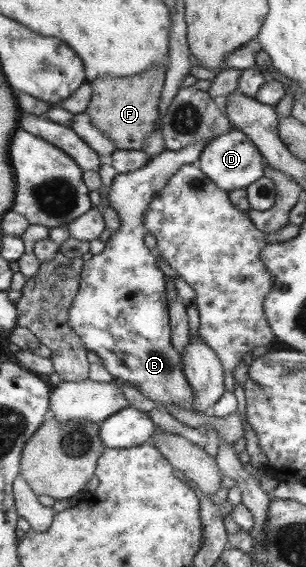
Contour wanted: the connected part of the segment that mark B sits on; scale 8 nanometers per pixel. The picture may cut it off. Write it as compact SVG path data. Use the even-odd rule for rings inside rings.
M191 142L175 151L161 150L158 154L135 171L116 173L107 192L107 201L119 218L119 227L111 231L111 235L101 253L93 255L83 262L78 291L68 310L68 325L71 332L81 340L85 350L99 356L100 364L113 376L113 380L121 380L135 387L145 398L155 402L160 410L167 411L167 406L173 405L183 410L191 410L193 394L182 373L180 357L171 347L168 307L165 297L165 279L156 267L153 251L149 251L143 242L147 233L143 227L143 212L151 198L167 184L169 177L187 163L195 164L205 142Z

